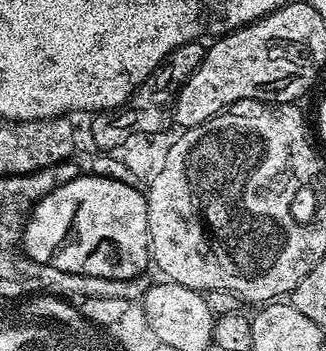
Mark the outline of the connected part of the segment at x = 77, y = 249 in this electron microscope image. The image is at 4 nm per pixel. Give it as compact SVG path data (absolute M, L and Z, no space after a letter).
M79 173L72 181L60 185L60 189L34 204L20 232L21 241L21 250L26 257L67 273L112 279L134 278L142 275L145 267L149 268L152 263L146 196L139 188L124 185L124 181Z

